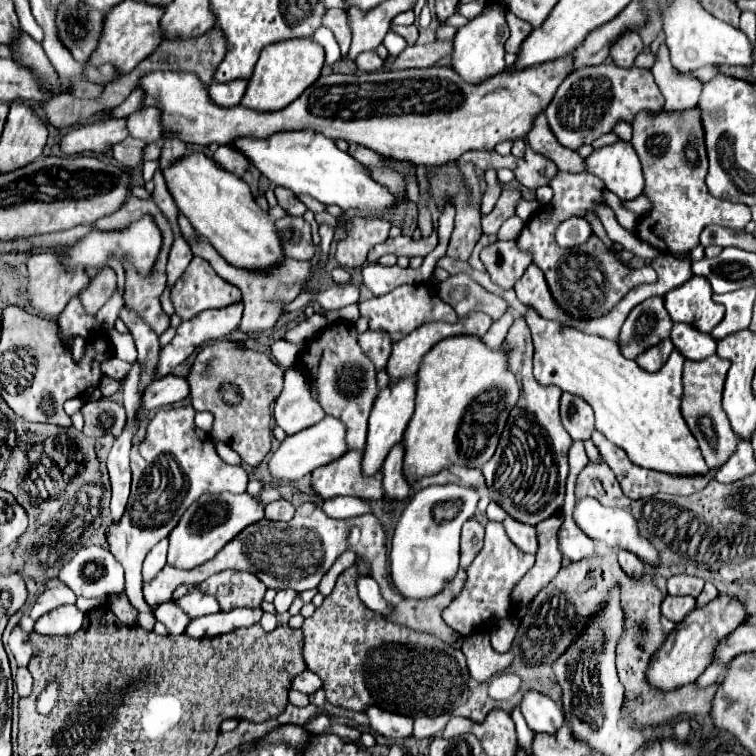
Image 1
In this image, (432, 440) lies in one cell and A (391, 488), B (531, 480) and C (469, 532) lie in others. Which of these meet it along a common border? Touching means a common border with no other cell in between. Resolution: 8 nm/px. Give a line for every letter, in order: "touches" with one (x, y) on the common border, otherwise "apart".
A: touches (402, 464)
B: touches (510, 411)
C: apart

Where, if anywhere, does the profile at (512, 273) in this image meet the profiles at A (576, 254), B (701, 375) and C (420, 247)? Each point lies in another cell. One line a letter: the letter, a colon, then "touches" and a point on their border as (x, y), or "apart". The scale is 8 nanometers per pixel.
A: touches (524, 251)
B: apart
C: apart

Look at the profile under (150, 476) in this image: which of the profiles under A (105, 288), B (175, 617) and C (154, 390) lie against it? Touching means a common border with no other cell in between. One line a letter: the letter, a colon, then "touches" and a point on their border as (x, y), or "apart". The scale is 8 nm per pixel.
A: apart
B: touches (152, 615)
C: touches (162, 407)

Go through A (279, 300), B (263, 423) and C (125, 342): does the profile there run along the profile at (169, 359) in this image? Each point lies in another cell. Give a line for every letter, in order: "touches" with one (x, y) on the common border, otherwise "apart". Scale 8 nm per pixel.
A: touches (241, 316)
B: touches (222, 337)
C: apart

